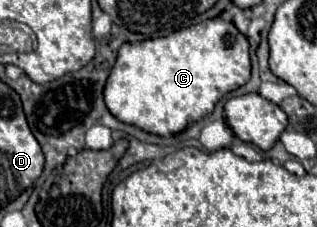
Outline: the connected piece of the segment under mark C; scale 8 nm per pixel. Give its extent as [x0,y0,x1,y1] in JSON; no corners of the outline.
[104,17,250,137]

